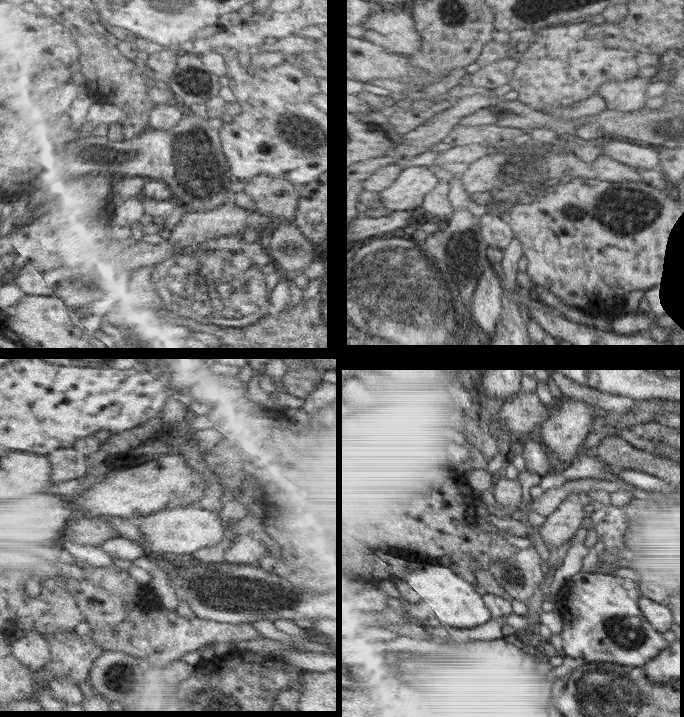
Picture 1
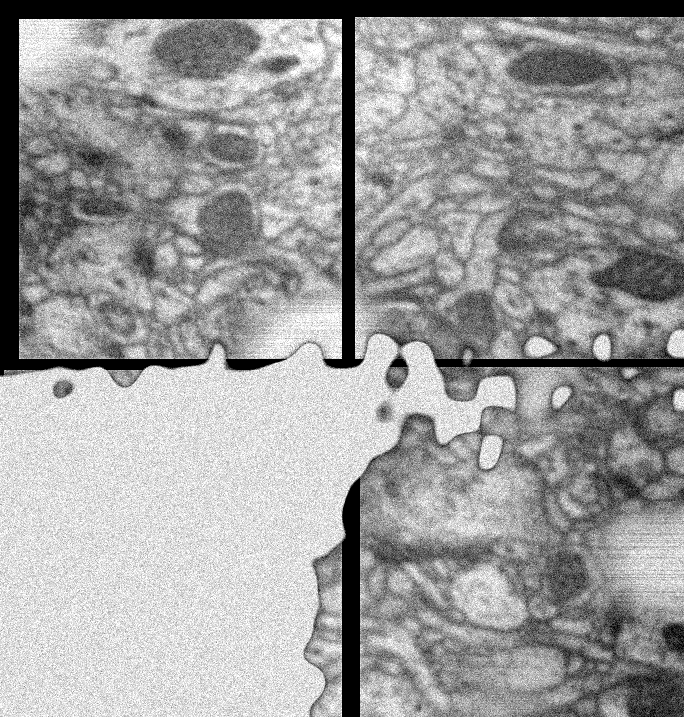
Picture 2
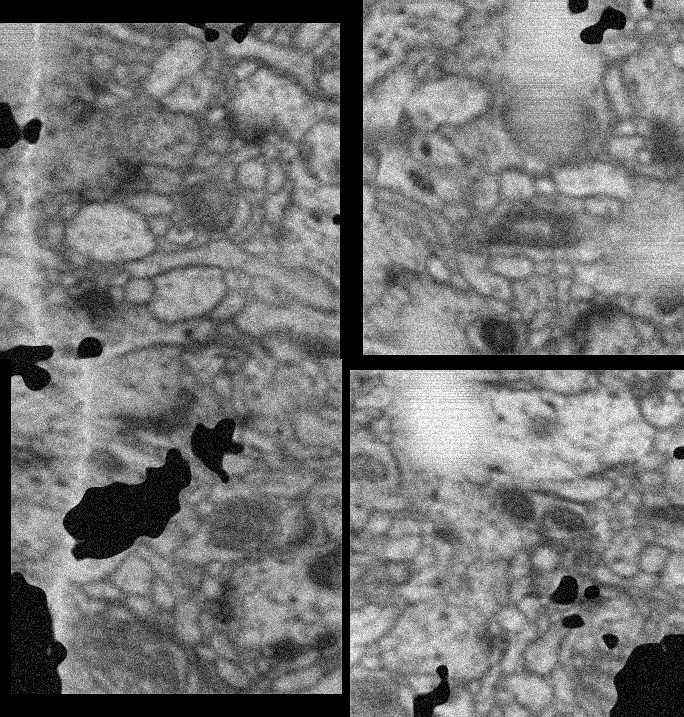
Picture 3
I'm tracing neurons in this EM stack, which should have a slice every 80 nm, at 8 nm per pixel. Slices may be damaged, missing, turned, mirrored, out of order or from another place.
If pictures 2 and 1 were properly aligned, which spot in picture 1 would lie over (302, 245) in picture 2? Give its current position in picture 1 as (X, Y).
(270, 190)

